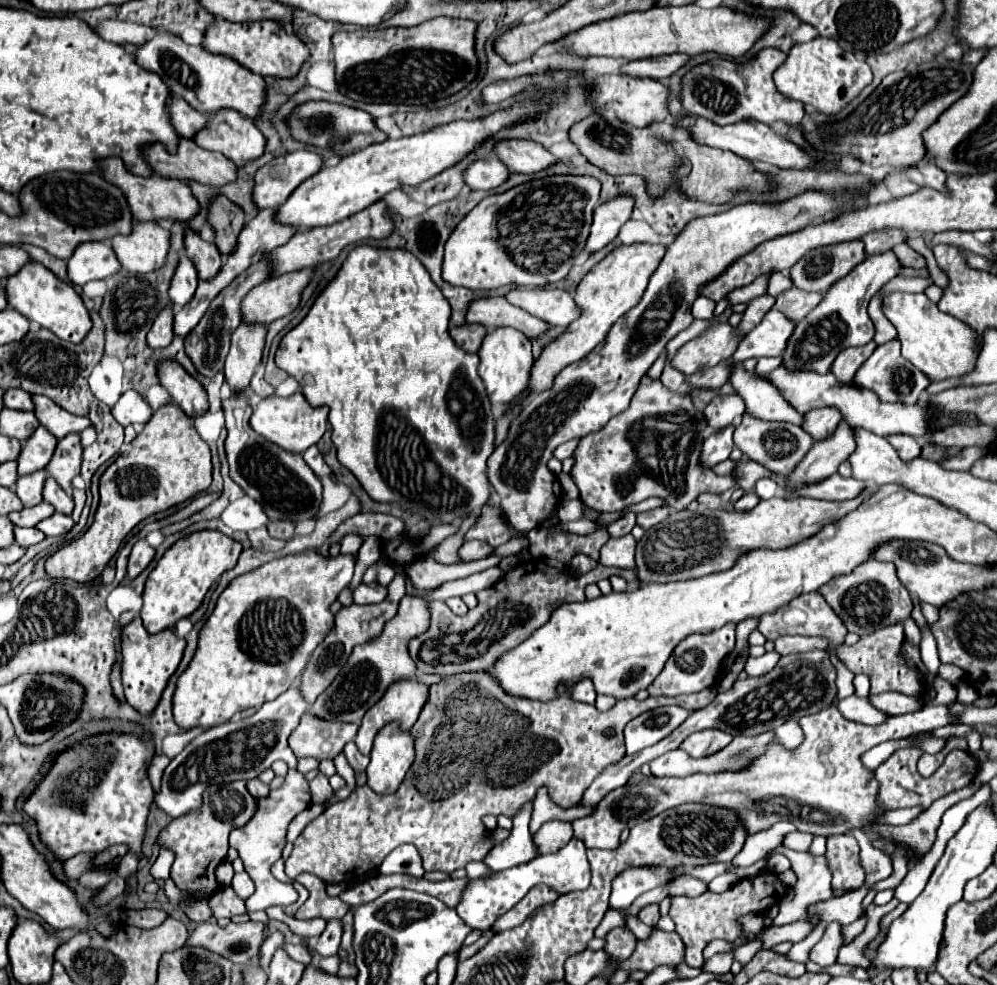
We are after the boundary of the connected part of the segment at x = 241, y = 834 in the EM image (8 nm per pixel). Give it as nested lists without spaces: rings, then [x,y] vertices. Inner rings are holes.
[[[289,769],[287,777],[285,777],[285,783],[277,789],[277,791],[271,791],[267,797],[259,797],[257,799],[257,809],[255,809],[255,817],[251,817],[251,821],[247,821],[247,825],[239,827],[239,829],[233,829],[231,831],[231,837],[229,837],[229,847],[237,849],[239,853],[239,859],[243,861],[245,865],[245,871],[249,873],[249,877],[253,879],[255,883],[255,895],[257,899],[253,897],[249,903],[251,905],[257,905],[257,901],[261,901],[259,905],[291,905],[297,901],[297,891],[293,885],[289,883],[281,883],[273,877],[271,873],[271,865],[281,859],[281,851],[287,843],[285,835],[287,835],[287,825],[289,821],[299,815],[303,809],[307,809],[311,803],[311,795],[309,795],[309,783],[305,779],[303,773],[299,773],[297,769]]]

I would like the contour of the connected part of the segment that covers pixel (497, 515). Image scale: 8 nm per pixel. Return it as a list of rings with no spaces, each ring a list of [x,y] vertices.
[[[483,505],[477,523],[467,531],[465,539],[481,539],[491,547],[499,547],[511,539],[509,529],[501,521],[501,509]]]

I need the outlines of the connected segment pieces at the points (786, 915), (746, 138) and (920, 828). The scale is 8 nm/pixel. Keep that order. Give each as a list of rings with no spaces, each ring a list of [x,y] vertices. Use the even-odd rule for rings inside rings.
[[[779,847],[775,851],[789,857],[791,869],[797,875],[797,881],[793,885],[793,899],[781,903],[779,915],[773,919],[771,925],[780,926],[807,917],[807,911],[813,903],[833,897],[833,889],[831,871],[825,857],[811,857],[809,853],[797,853],[785,847]]]
[[[693,117],[695,123],[689,127],[693,139],[701,145],[711,145],[715,149],[727,149],[743,159],[757,159],[765,161],[777,167],[797,167],[803,169],[807,165],[813,165],[813,159],[807,157],[795,143],[791,143],[787,137],[777,135],[769,129],[769,125],[763,125],[759,121],[739,121],[735,125],[715,125],[711,121],[705,121],[703,117]]]
[[[973,781],[971,785],[967,785],[965,789],[961,791],[955,791],[955,793],[949,793],[945,797],[941,797],[939,801],[935,801],[927,811],[923,811],[921,815],[917,815],[911,823],[907,825],[879,825],[879,823],[871,823],[867,825],[865,829],[867,831],[873,831],[881,837],[887,837],[887,839],[897,839],[899,843],[905,843],[909,853],[913,857],[923,857],[931,851],[933,843],[935,843],[935,837],[937,837],[937,827],[941,823],[941,815],[951,807],[955,805],[957,801],[963,801],[963,799],[969,799],[977,789],[981,787],[981,783]]]

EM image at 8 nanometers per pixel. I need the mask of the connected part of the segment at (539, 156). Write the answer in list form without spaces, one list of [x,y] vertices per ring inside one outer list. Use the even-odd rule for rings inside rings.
[[[501,139],[495,143],[493,153],[513,173],[537,173],[557,161],[543,145],[531,139]]]

